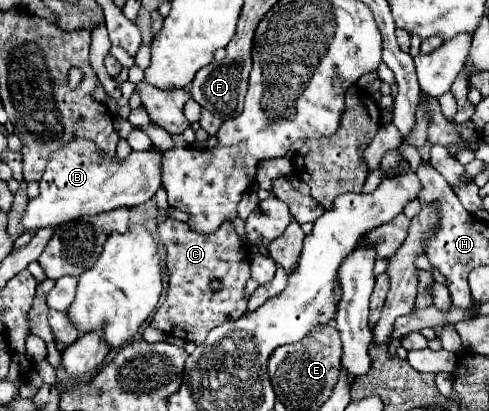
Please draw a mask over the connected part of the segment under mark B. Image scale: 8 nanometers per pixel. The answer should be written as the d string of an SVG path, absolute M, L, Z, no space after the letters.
M73 138L61 150L51 154L47 172L41 180L41 194L29 200L23 214L23 228L45 228L59 226L83 216L93 216L99 212L109 212L121 206L133 208L155 196L161 184L161 158L163 152L151 146L145 152L131 152L127 158L117 158L103 154L91 140Z

